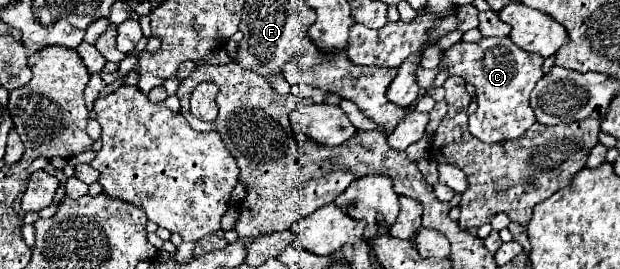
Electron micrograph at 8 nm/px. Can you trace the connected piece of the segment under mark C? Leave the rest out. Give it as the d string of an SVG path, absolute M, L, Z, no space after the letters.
M481 38L475 44L459 42L445 50L441 64L449 74L461 76L477 90L477 110L469 114L469 132L487 144L519 138L535 122L533 108L529 106L529 94L535 82L543 78L543 58L521 50L511 38Z

